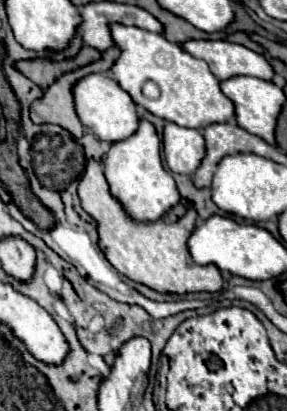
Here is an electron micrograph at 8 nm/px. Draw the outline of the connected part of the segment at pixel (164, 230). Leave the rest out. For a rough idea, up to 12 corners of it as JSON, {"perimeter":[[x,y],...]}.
{"perimeter":[[86,164],[82,208],[108,262],[158,292],[218,292],[188,252],[198,214],[132,220],[102,166]]}

